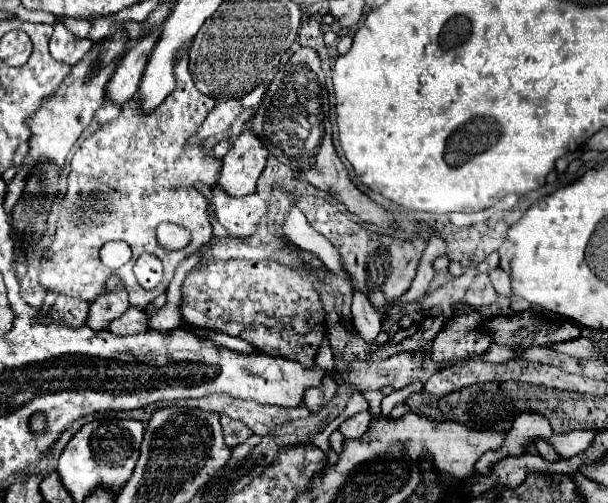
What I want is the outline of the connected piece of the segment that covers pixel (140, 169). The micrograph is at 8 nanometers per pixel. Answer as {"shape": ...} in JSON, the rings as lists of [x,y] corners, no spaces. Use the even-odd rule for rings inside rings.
{"shape":[[[181,50],[179,54],[175,80],[175,90],[157,110],[153,110],[153,114],[137,114],[137,100],[131,100],[123,106],[115,122],[89,136],[73,154],[67,196],[57,222],[57,236],[51,244],[51,254],[41,260],[39,270],[39,280],[47,290],[93,302],[93,298],[101,294],[105,278],[117,274],[125,282],[129,304],[143,310],[153,298],[165,294],[177,266],[213,236],[207,216],[207,200],[195,190],[195,182],[201,180],[213,186],[221,160],[201,152],[199,146],[183,150],[183,144],[201,126],[207,112],[215,106],[215,100],[193,86],[187,68],[187,50]],[[161,222],[187,228],[193,236],[191,244],[179,250],[163,248],[155,236]],[[109,240],[123,240],[133,250],[131,262],[119,270],[109,270],[99,260],[99,250]],[[145,252],[155,254],[165,270],[163,280],[155,290],[143,290],[133,274],[137,258]]]}

